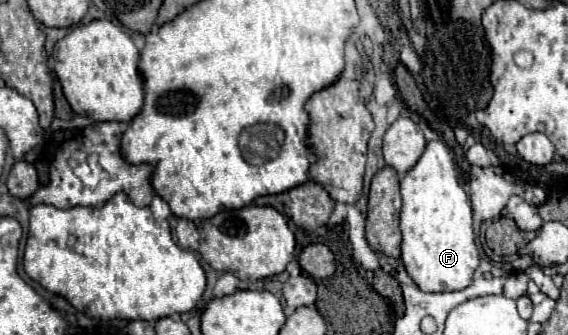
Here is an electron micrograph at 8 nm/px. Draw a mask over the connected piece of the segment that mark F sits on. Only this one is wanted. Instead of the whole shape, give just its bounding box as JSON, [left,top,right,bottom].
[401,141,479,293]

